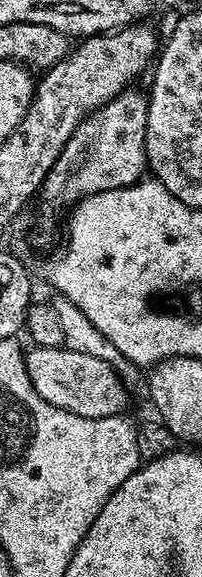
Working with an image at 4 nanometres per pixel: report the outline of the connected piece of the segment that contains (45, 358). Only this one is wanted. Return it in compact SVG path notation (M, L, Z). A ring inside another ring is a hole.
M36 346L26 354L32 386L41 403L57 406L87 418L110 418L121 413L128 394L112 366L102 359L55 346Z

